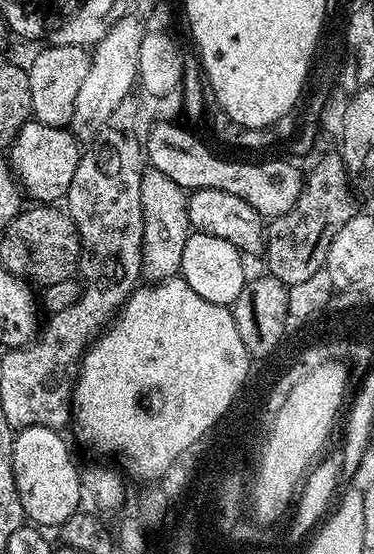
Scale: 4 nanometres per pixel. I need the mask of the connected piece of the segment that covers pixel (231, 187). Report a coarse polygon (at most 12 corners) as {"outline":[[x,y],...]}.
{"outline":[[175,122],[145,158],[188,192],[241,196],[280,218],[303,191],[291,162],[230,162]]}

